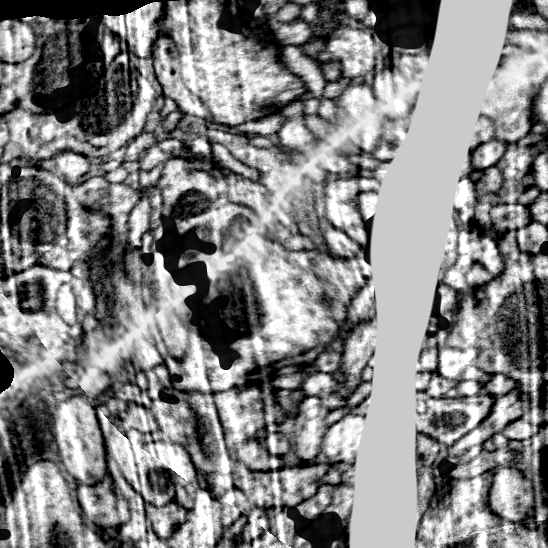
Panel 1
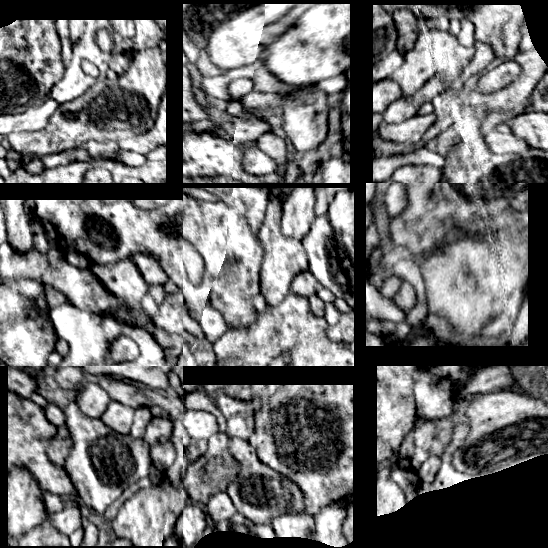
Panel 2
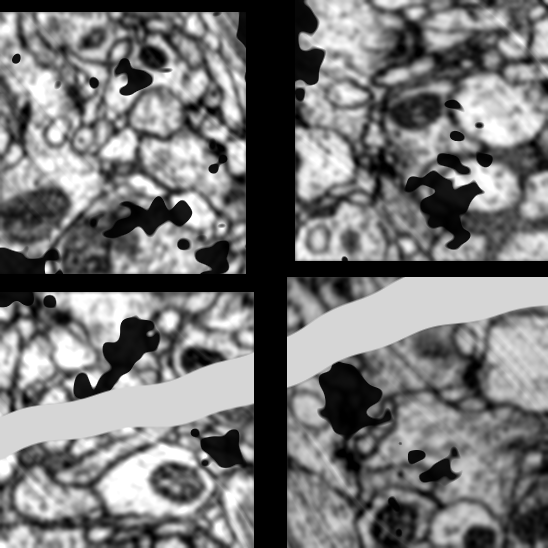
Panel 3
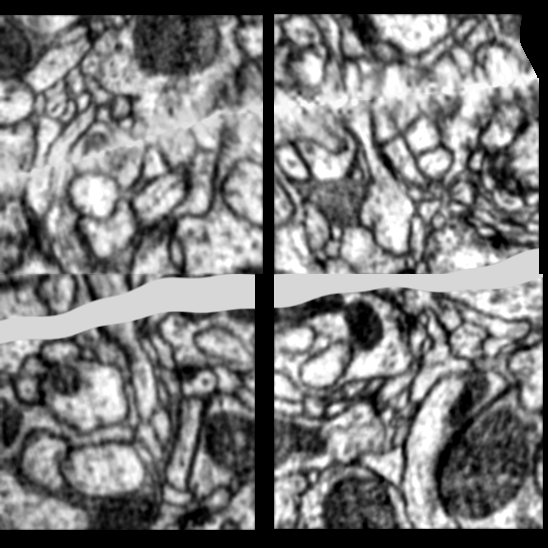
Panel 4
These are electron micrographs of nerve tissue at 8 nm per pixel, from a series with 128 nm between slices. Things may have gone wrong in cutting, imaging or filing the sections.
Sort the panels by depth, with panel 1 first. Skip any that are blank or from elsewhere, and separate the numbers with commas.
1, 4, 2, 3

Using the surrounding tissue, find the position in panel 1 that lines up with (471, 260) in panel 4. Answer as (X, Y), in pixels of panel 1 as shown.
(250, 76)

